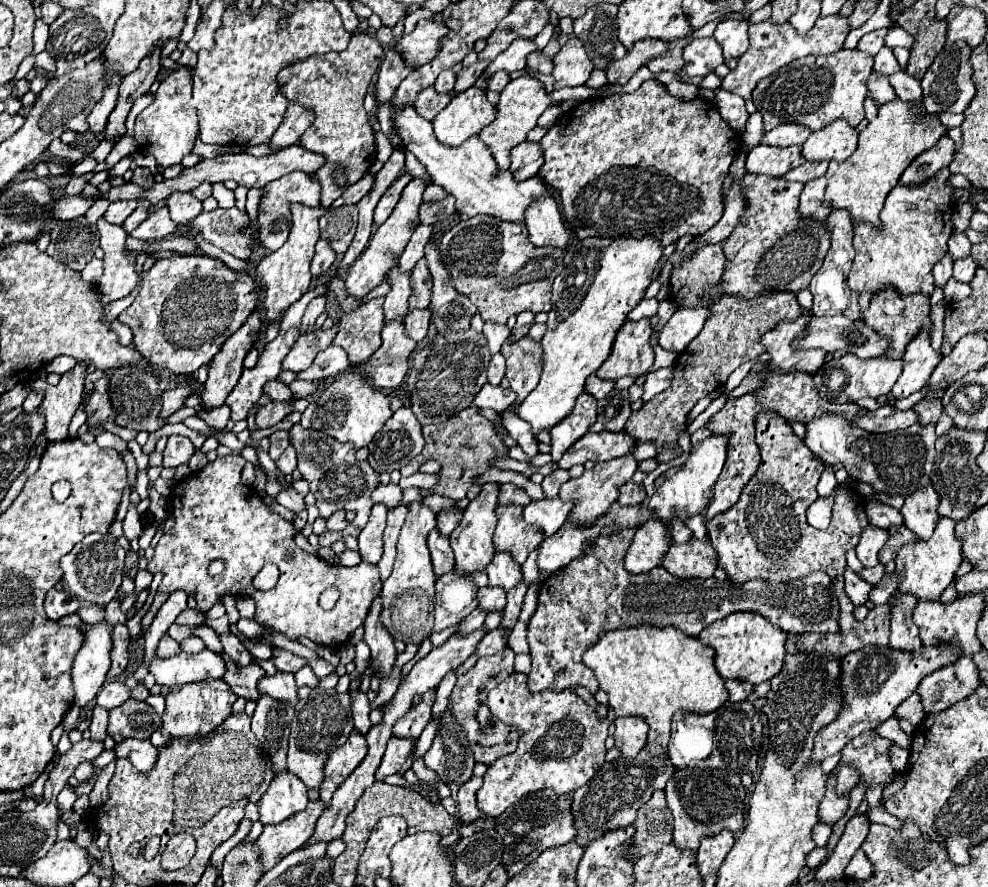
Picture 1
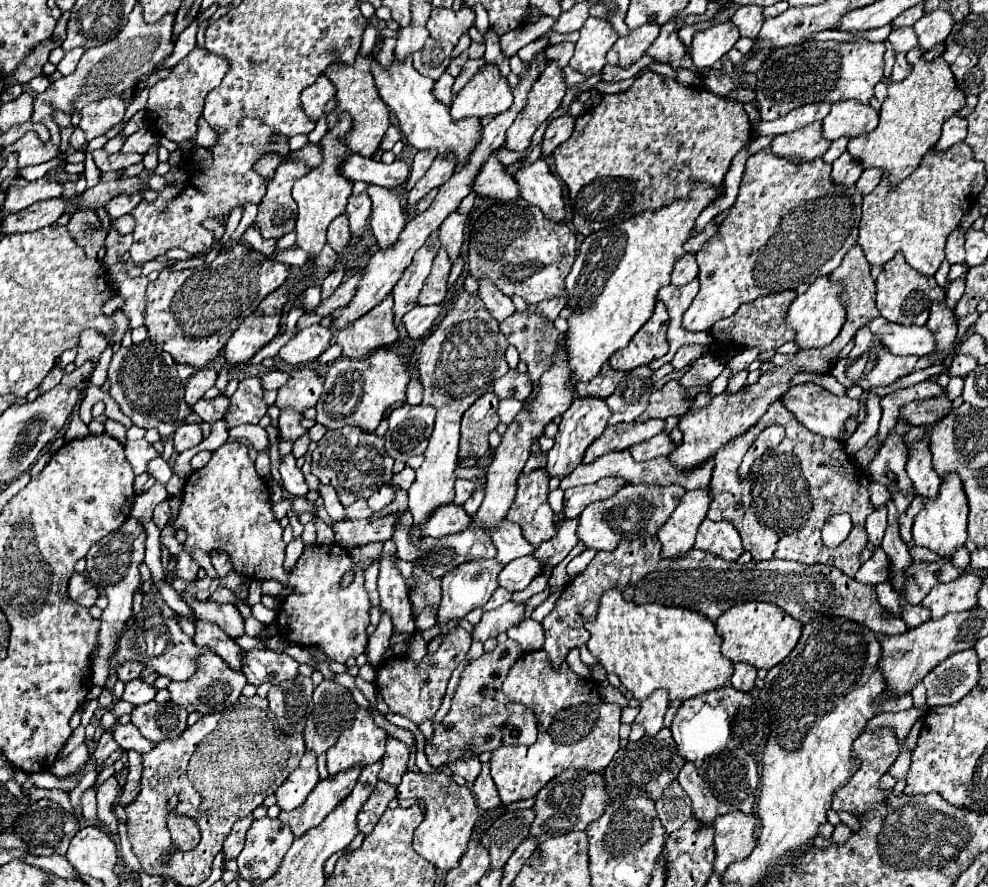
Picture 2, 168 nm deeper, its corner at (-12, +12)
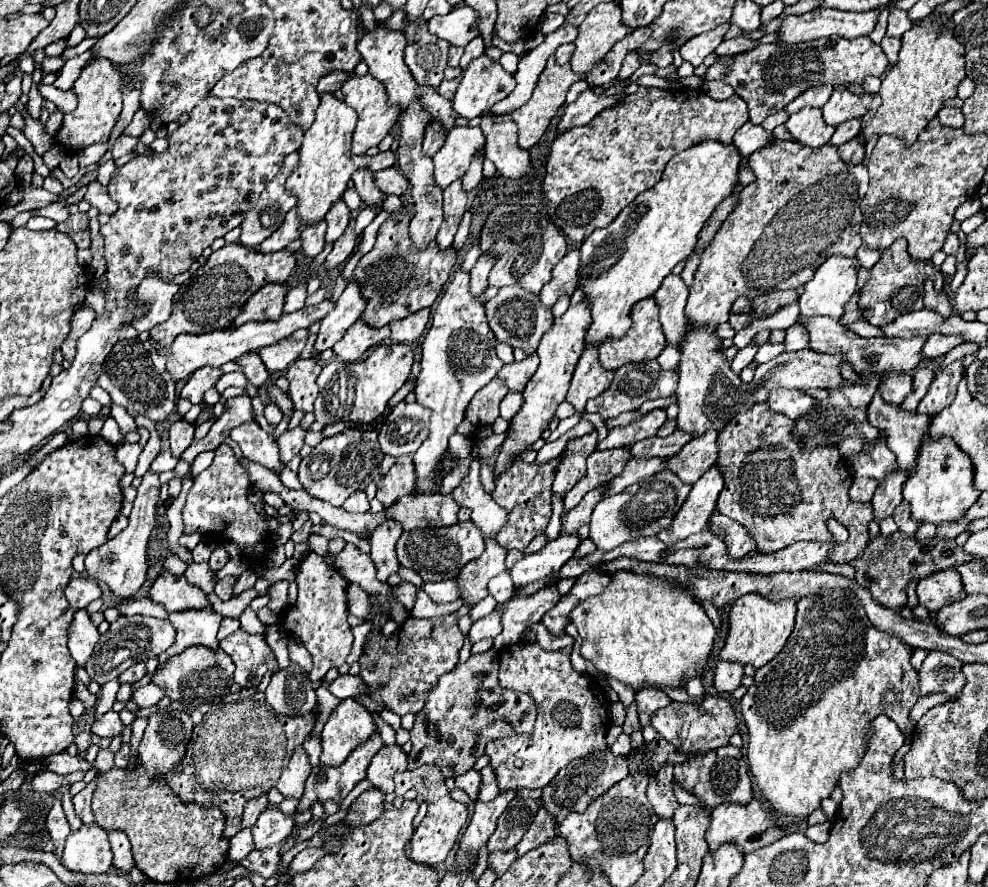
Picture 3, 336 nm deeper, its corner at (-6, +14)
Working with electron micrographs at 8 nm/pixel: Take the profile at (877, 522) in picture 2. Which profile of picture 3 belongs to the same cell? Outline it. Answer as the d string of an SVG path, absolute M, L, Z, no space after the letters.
M897 469L895 473L891 473L885 483L881 483L871 499L873 505L873 515L875 515L875 523L881 523L885 517L889 517L893 513L893 509L903 501L901 489L903 483L907 481L907 471Z

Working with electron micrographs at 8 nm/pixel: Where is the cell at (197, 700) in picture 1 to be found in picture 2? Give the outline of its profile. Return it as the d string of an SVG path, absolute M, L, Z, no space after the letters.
M211 651L203 653L197 657L197 669L193 673L193 677L189 677L187 681L171 681L167 691L171 693L171 701L177 705L183 705L187 711L199 711L201 715L207 713L219 713L225 707L237 703L241 689L247 685L245 675L241 671L233 671L219 655L213 655Z

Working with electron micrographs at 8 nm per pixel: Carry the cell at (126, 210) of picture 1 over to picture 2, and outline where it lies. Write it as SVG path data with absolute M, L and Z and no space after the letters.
M139 193L137 195L117 195L117 197L113 197L113 199L109 199L105 203L105 209L107 209L109 217L115 217L117 219L121 215L131 213L137 207L139 201L141 201L141 195Z

